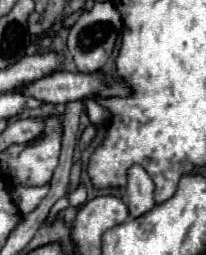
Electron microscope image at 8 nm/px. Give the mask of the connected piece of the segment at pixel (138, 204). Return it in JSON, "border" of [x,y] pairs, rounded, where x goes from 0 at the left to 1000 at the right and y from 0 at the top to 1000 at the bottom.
{"border":[[[670,643],[631,651],[631,667],[621,667],[612,800],[621,800],[641,855],[709,839],[748,808],[748,714],[709,682],[709,667]]]}

